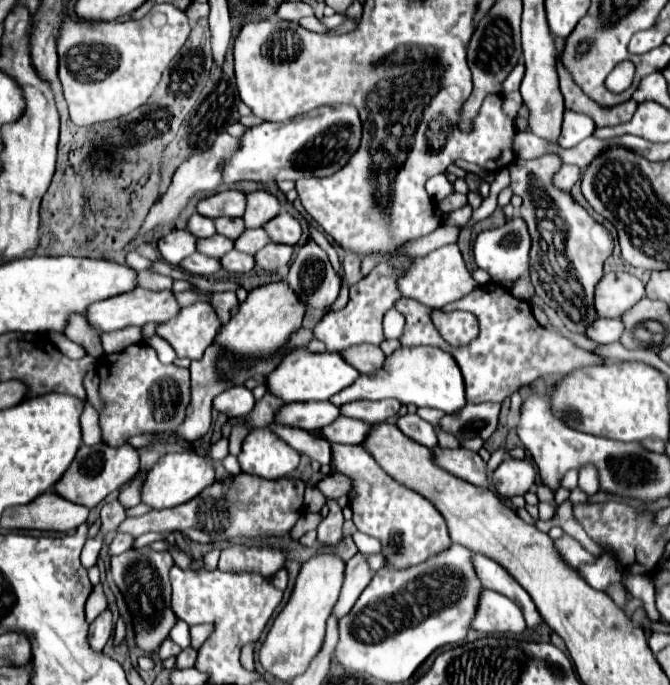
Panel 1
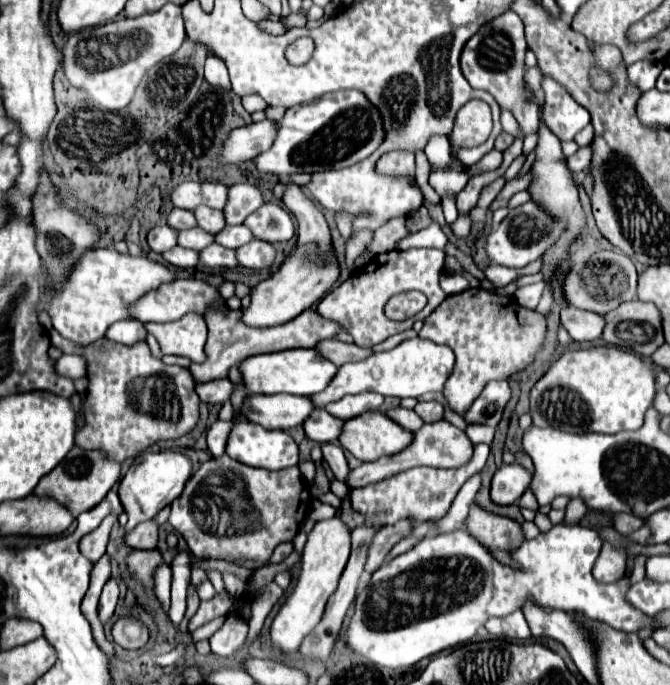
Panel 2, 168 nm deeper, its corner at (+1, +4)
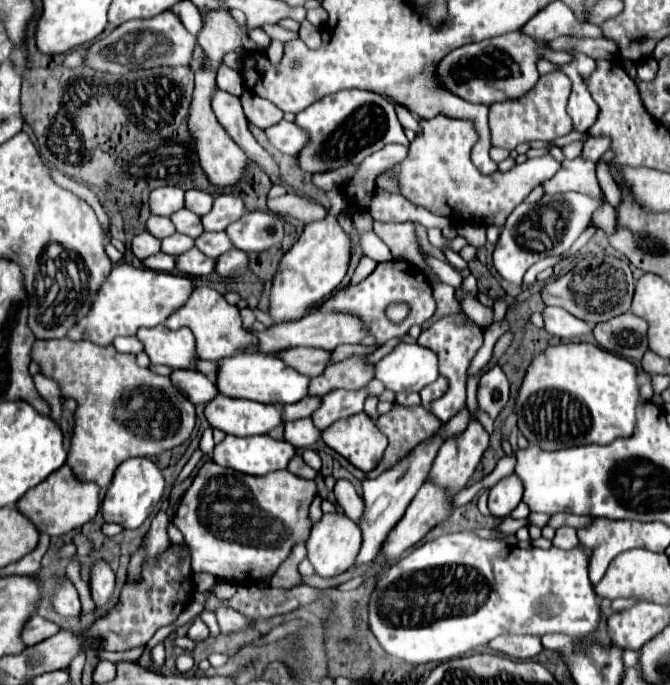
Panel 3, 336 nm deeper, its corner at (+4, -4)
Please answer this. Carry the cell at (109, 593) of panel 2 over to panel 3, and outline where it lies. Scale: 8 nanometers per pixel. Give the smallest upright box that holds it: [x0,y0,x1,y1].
[91,561,115,607]

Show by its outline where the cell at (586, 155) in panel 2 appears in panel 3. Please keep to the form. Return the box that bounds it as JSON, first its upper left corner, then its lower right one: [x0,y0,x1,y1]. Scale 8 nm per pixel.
[581,137,609,163]

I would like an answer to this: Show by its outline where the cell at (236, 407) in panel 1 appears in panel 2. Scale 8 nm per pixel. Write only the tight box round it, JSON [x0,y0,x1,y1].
[196,379,232,403]

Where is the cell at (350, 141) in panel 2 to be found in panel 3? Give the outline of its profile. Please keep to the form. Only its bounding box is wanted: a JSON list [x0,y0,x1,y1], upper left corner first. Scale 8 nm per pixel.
[295,89,409,173]

